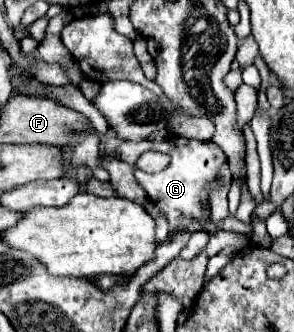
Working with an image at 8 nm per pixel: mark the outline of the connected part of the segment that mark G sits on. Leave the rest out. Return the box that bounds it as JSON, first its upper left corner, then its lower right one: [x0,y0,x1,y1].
[117,138,225,232]

